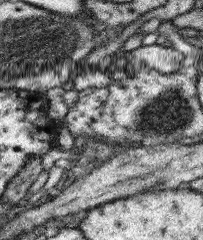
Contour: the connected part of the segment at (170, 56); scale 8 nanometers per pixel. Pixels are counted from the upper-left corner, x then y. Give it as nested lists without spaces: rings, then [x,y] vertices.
[[[157,44],[139,46],[130,50],[129,55],[135,57],[134,64],[138,62],[164,74],[175,72],[183,58],[182,54],[175,51],[170,45]]]

